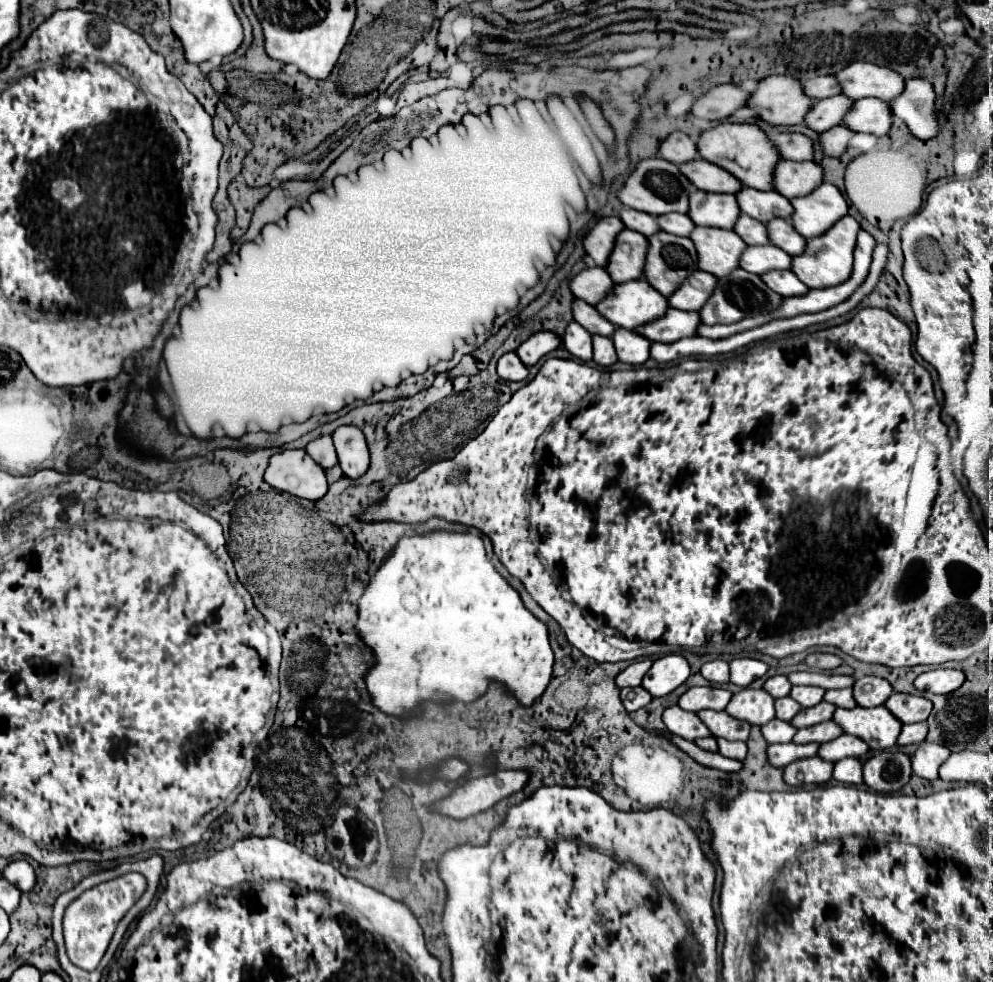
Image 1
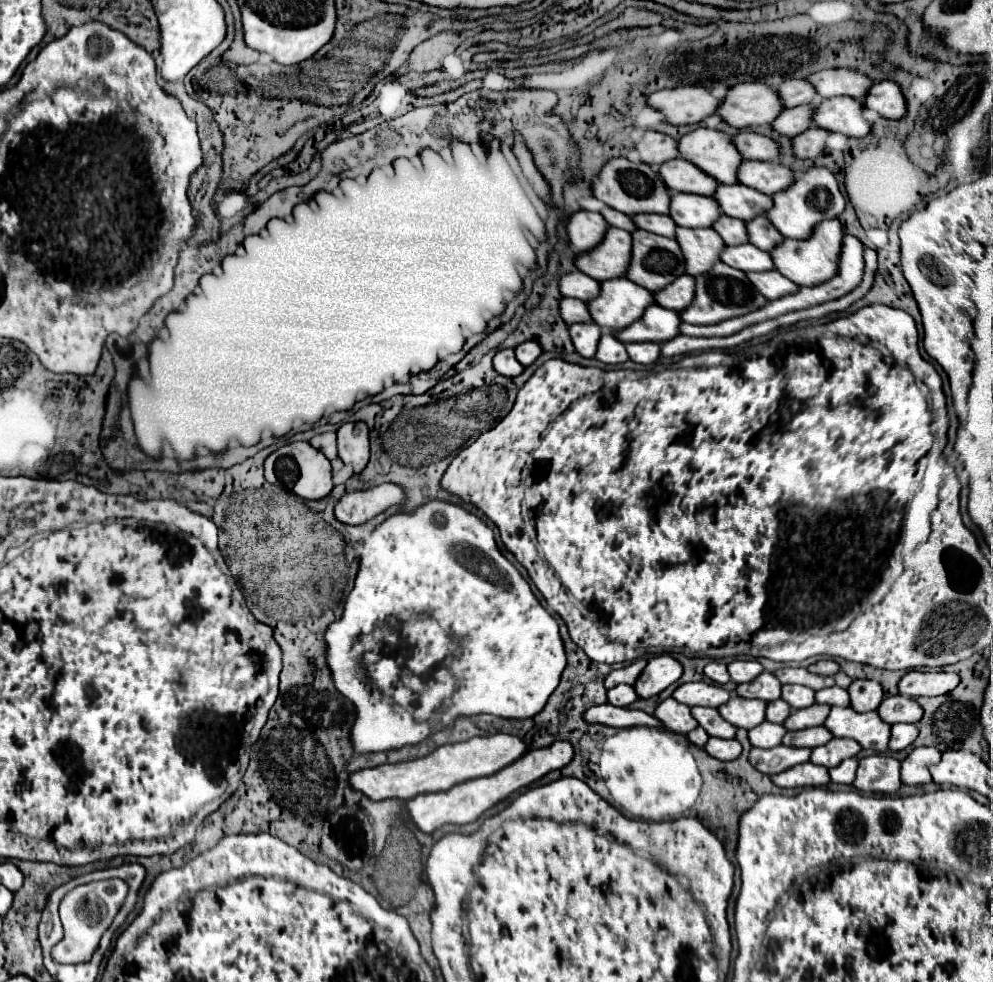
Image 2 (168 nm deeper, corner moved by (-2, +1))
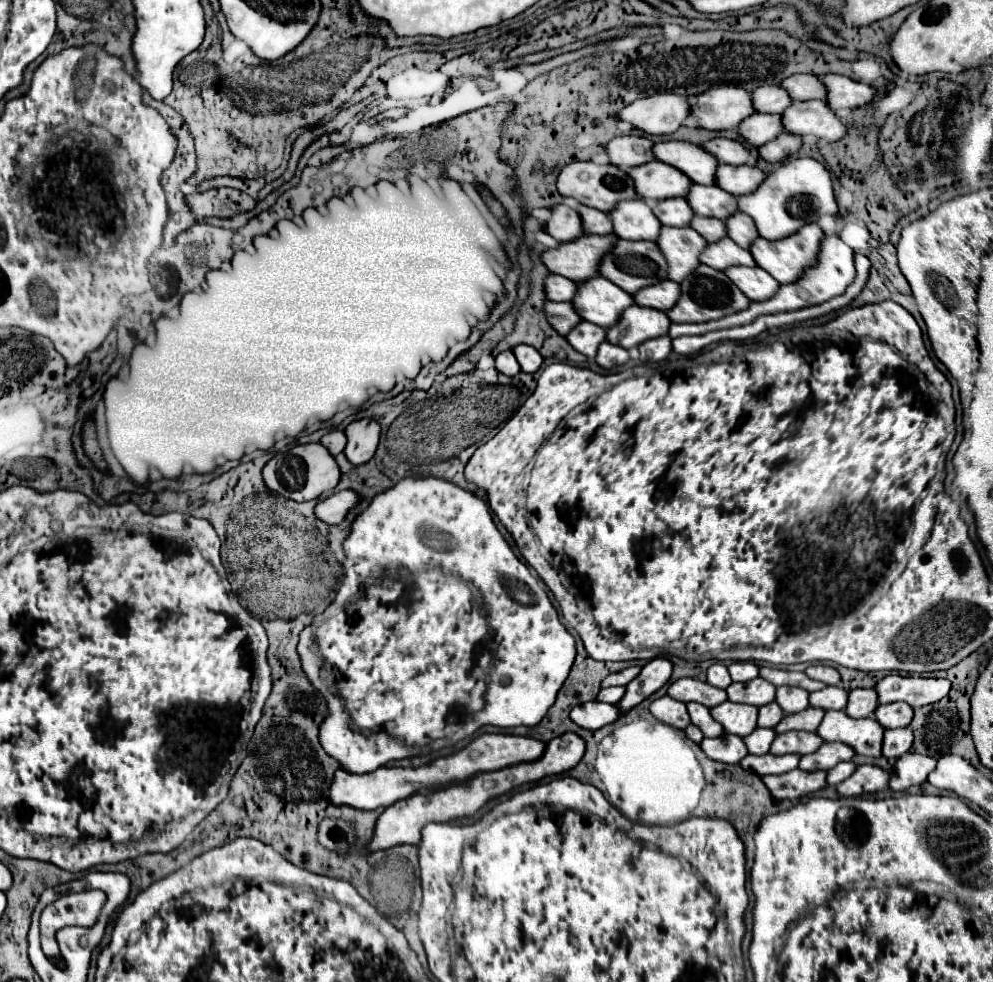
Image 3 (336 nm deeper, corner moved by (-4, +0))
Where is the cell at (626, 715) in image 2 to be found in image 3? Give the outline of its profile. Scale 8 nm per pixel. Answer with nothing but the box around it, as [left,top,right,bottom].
[569,701,619,729]

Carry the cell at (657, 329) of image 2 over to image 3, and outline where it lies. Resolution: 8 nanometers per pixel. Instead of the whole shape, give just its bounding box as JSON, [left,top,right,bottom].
[607,305,671,349]

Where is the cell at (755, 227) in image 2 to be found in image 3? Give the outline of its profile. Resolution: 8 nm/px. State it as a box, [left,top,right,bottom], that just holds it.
[727,211,759,249]

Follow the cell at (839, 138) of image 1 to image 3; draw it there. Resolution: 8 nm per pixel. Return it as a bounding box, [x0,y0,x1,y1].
[759,133,801,163]

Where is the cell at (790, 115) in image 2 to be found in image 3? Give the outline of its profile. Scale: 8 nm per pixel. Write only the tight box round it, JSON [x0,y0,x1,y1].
[737,113,783,147]

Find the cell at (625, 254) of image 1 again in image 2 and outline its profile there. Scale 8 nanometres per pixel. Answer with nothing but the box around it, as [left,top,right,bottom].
[575,228,633,282]

